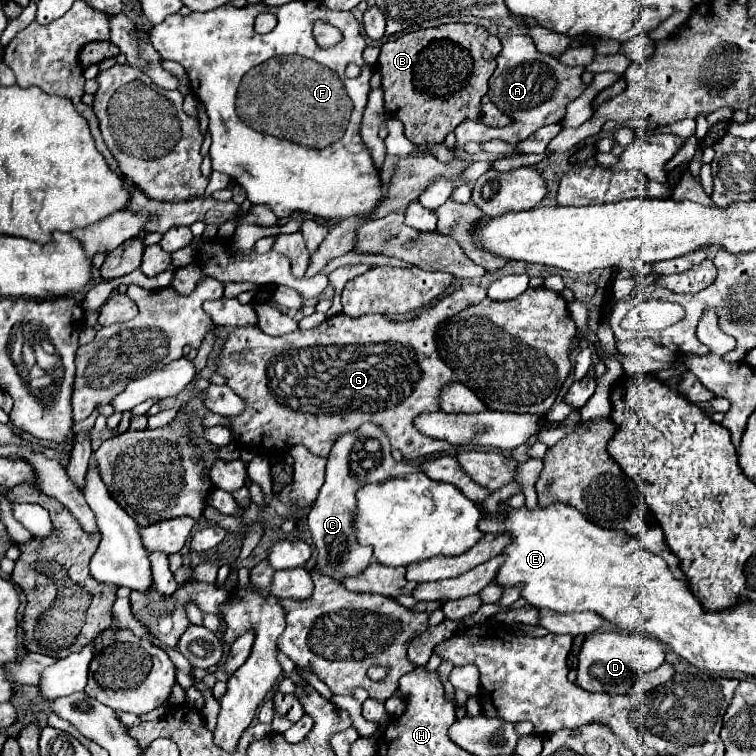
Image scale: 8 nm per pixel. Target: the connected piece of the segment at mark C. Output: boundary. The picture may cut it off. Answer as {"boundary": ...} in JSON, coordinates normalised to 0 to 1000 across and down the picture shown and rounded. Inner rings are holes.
{"boundary":[[[483,558],[470,571],[462,571],[462,574],[454,574],[451,579],[446,579],[446,585],[440,587],[440,595],[435,598],[433,606],[435,606],[435,611],[433,611],[430,640],[422,651],[419,664],[414,667],[414,675],[406,680],[406,688],[409,688],[409,701],[414,709],[414,717],[419,722],[419,754],[425,759],[440,762],[448,770],[456,762],[475,759],[493,741],[493,725],[475,722],[475,717],[470,714],[470,704],[467,704],[467,675],[472,667],[470,651],[485,638],[515,635],[522,630],[549,626],[552,619],[541,611],[522,611],[520,608],[515,579],[512,579],[509,569],[504,569],[504,563],[499,563],[493,558]],[[485,579],[501,582],[501,587],[504,587],[504,595],[499,598],[496,616],[491,622],[480,622],[470,608],[470,587],[483,585]]]}

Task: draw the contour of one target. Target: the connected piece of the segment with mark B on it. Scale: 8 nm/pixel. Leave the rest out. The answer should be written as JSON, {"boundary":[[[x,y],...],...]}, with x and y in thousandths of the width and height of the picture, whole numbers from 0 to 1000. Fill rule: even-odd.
{"boundary":[[[586,32],[552,40],[515,53],[504,63],[499,90],[507,101],[509,146],[536,167],[536,180],[546,190],[586,188],[615,159],[636,159],[644,167],[671,167],[676,156],[665,153],[652,138],[636,135],[644,124],[644,108],[655,93],[655,77],[663,69],[657,48],[628,32]],[[604,58],[618,58],[618,66]]]}

